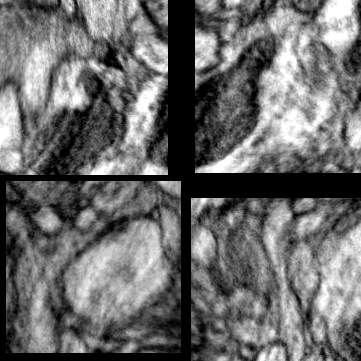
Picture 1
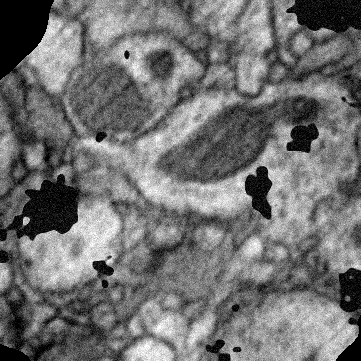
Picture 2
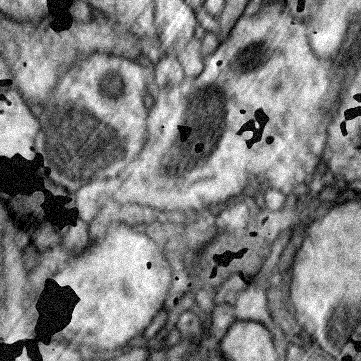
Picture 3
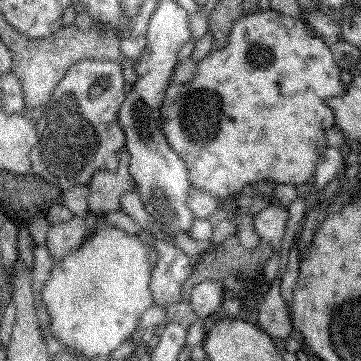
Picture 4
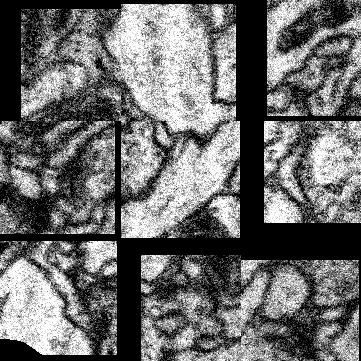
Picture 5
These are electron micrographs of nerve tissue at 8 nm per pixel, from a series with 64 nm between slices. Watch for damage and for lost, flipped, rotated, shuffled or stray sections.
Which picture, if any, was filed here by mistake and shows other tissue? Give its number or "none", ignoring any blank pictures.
5

